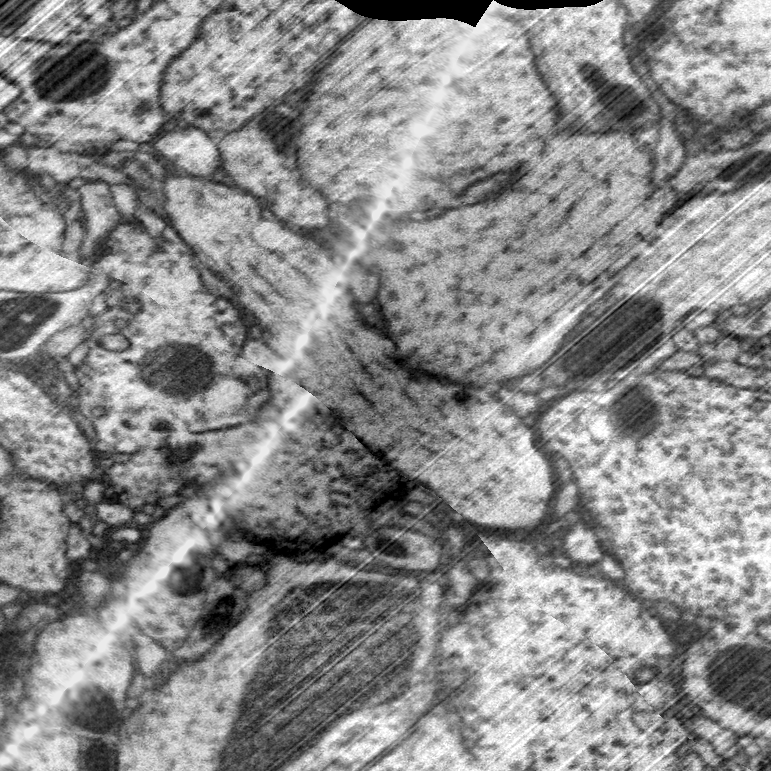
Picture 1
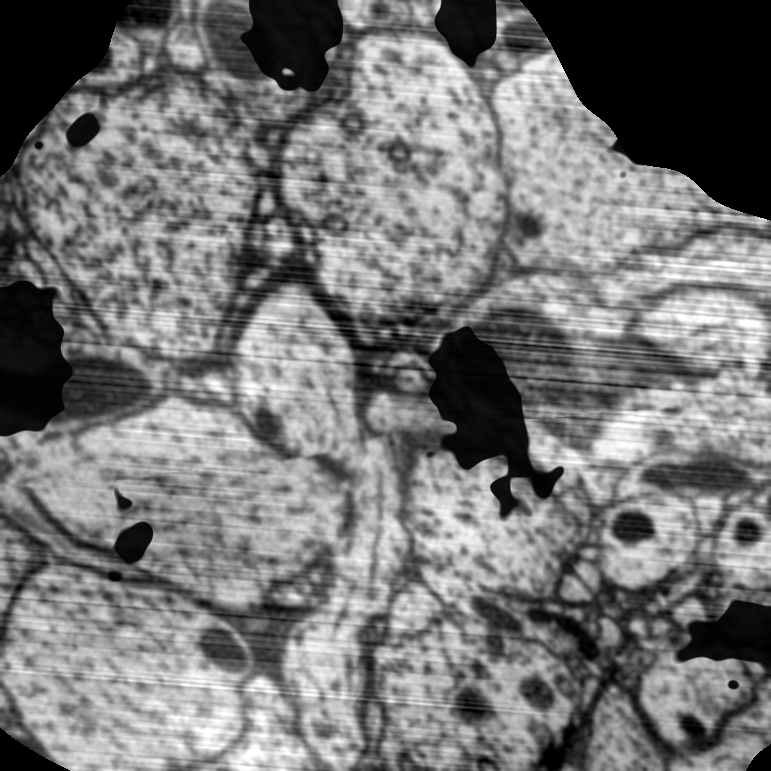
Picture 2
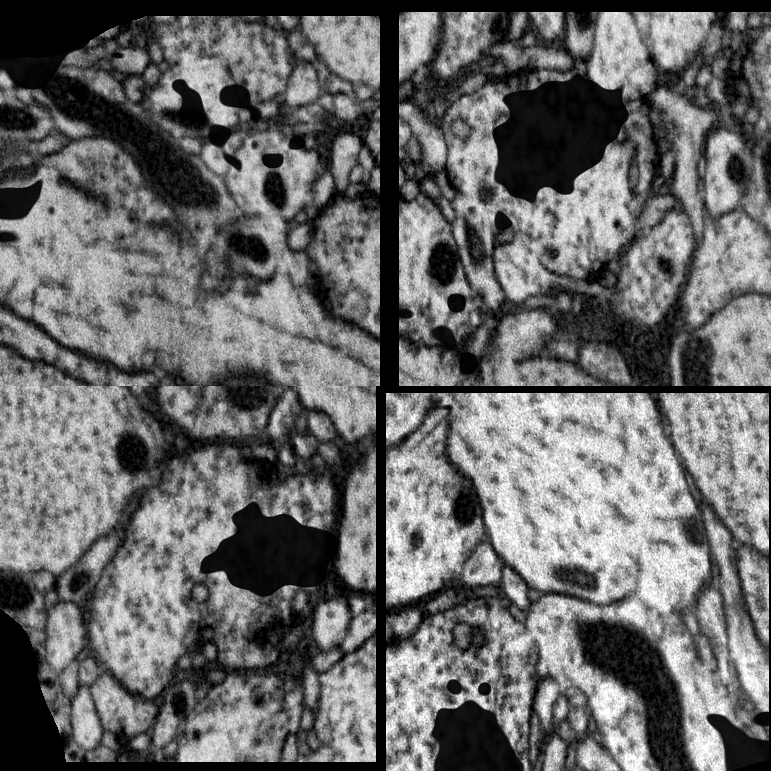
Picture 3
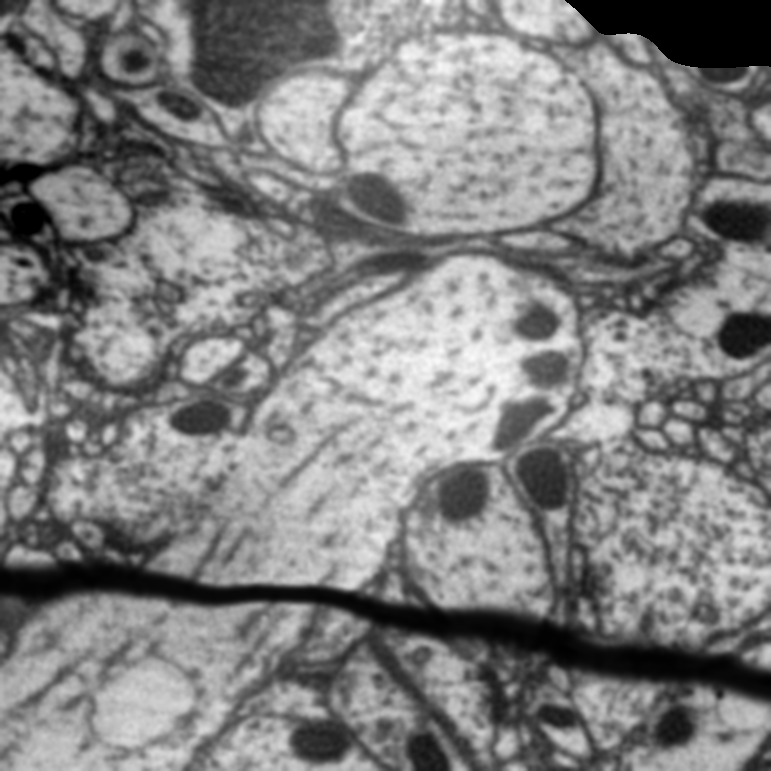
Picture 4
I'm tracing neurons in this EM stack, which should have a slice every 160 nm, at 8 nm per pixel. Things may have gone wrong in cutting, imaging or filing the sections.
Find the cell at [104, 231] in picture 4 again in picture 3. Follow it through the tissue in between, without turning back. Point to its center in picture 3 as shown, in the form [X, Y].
[619, 69]

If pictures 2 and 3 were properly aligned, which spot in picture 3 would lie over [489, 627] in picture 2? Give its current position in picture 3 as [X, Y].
[481, 214]

